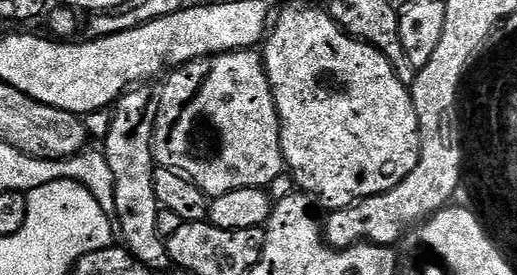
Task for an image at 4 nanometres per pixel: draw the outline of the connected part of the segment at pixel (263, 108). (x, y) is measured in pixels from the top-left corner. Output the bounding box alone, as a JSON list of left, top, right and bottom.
[154,49,286,196]

